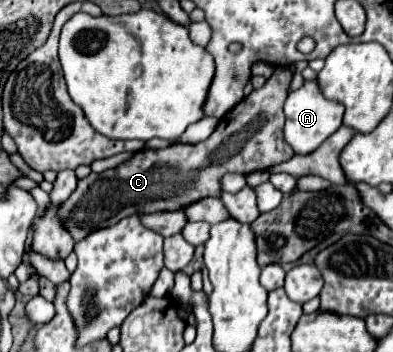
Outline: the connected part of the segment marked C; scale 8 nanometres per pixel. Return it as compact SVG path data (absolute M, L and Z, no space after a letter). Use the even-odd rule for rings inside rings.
M277 67L275 73L267 79L267 83L261 89L251 91L249 97L245 97L241 103L237 103L229 113L225 113L217 125L217 129L211 133L209 139L195 143L195 145L171 145L165 149L143 149L131 159L123 161L115 169L103 171L103 173L89 173L85 179L79 179L77 189L69 195L65 203L59 205L57 217L61 219L63 227L71 233L75 241L85 239L91 231L111 227L119 223L123 217L129 215L149 215L159 211L181 211L189 207L191 203L205 199L205 197L221 197L221 177L225 173L253 173L271 169L277 163L283 163L295 155L291 145L283 137L283 103L287 99L287 89L291 83L291 69L289 67Z

